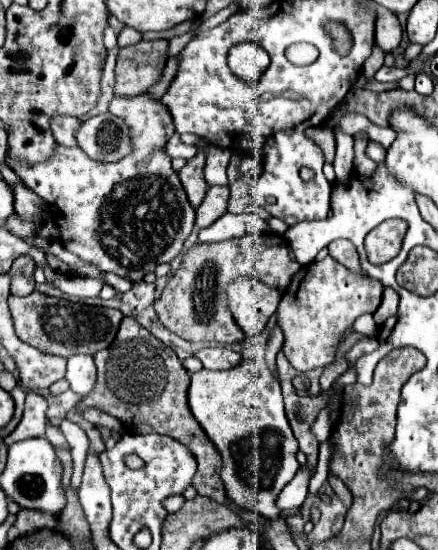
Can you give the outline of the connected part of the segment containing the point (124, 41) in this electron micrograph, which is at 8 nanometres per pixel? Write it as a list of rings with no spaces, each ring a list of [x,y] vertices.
[[[124,27],[122,33],[118,35],[118,45],[120,45],[120,47],[126,47],[126,45],[132,45],[132,43],[138,43],[140,39],[142,39],[142,33],[138,33],[136,29]]]

